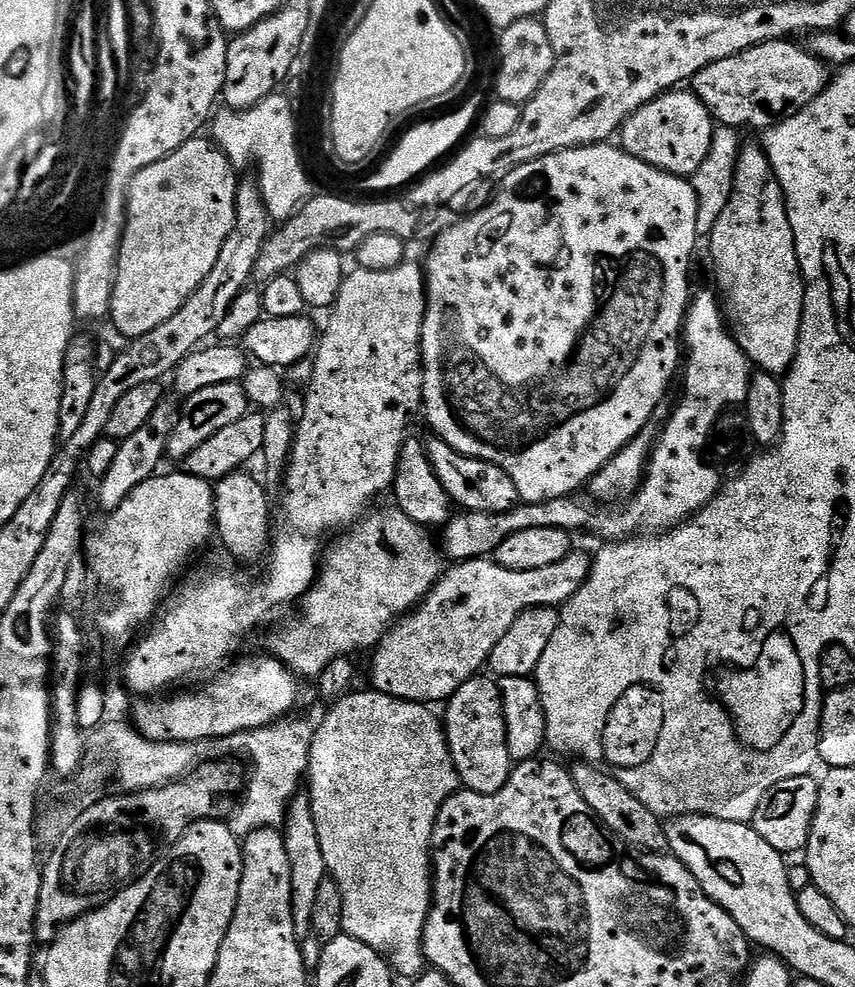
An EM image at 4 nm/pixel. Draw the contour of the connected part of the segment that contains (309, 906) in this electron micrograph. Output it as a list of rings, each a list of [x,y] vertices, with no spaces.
[[[298,794],[288,807],[288,816],[282,825],[282,835],[286,846],[286,858],[290,858],[290,890],[292,891],[292,913],[294,930],[301,940],[300,949],[304,955],[304,964],[309,970],[315,970],[320,961],[321,945],[313,939],[312,919],[314,918],[314,901],[318,886],[328,876],[326,858],[322,858],[322,842],[318,842],[318,826],[314,822],[312,801],[307,795]]]

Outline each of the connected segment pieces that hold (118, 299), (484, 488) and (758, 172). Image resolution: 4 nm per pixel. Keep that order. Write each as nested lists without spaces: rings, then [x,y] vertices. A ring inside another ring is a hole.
[[[208,138],[187,140],[166,158],[146,166],[128,184],[124,236],[120,239],[120,253],[116,259],[110,321],[129,341],[150,334],[154,326],[162,326],[162,322],[174,318],[190,294],[202,286],[206,274],[214,270],[214,262],[218,262],[218,254],[222,254],[222,242],[226,242],[230,230],[234,230],[237,187],[237,169]]]
[[[435,434],[429,437],[429,440],[423,441],[424,452],[428,455],[438,482],[442,482],[442,490],[446,490],[457,509],[482,514],[506,514],[521,503],[518,486],[514,486],[514,478],[510,478],[506,470],[473,456],[463,456]]]
[[[747,147],[741,151],[733,192],[726,210],[716,217],[710,243],[712,264],[720,283],[718,292],[733,336],[759,371],[785,375],[792,366],[800,341],[805,282],[787,200],[780,184],[775,182],[772,164],[762,148]]]

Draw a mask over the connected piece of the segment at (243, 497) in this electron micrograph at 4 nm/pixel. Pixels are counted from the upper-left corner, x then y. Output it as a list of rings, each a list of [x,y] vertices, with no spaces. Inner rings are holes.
[[[248,470],[231,472],[226,478],[215,481],[214,484],[214,524],[218,529],[218,540],[228,547],[232,556],[240,560],[256,560],[260,555],[267,553],[270,548],[270,524],[268,528],[268,505],[270,499],[265,492],[265,485],[255,480]]]

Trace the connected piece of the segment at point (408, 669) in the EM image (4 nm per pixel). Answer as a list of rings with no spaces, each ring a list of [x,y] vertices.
[[[573,550],[562,558],[562,562],[554,562],[554,566],[541,566],[538,570],[506,570],[492,558],[456,562],[451,567],[413,610],[389,628],[374,648],[371,653],[371,687],[375,691],[425,706],[436,706],[439,700],[440,703],[448,701],[458,686],[487,665],[494,646],[498,646],[506,630],[514,626],[523,612],[531,608],[563,606],[571,596],[578,594],[592,569],[592,556]]]

